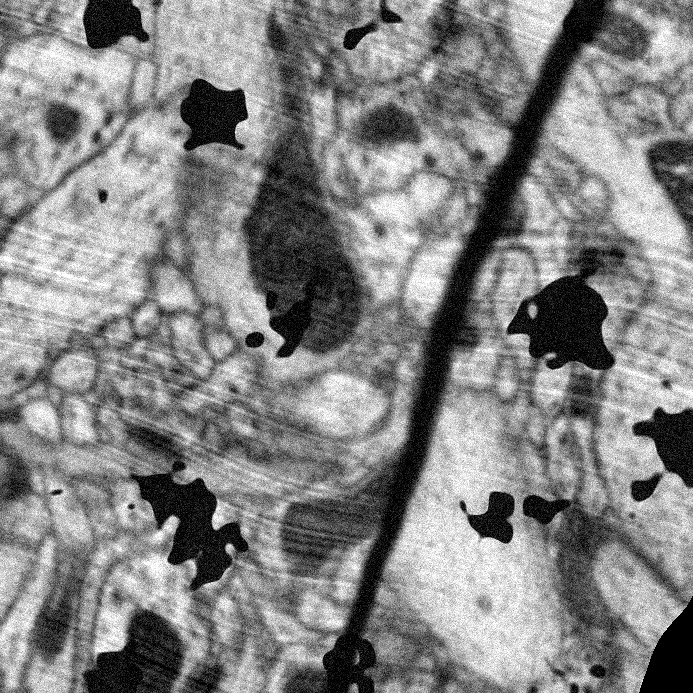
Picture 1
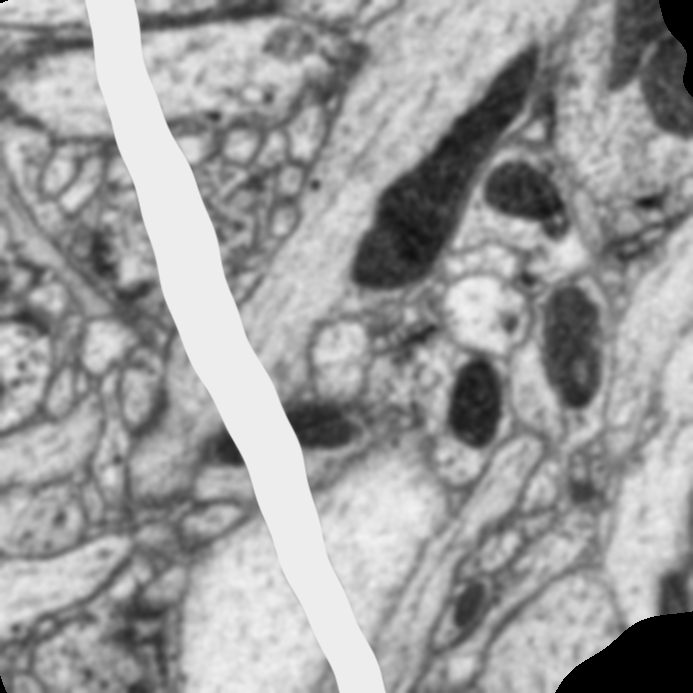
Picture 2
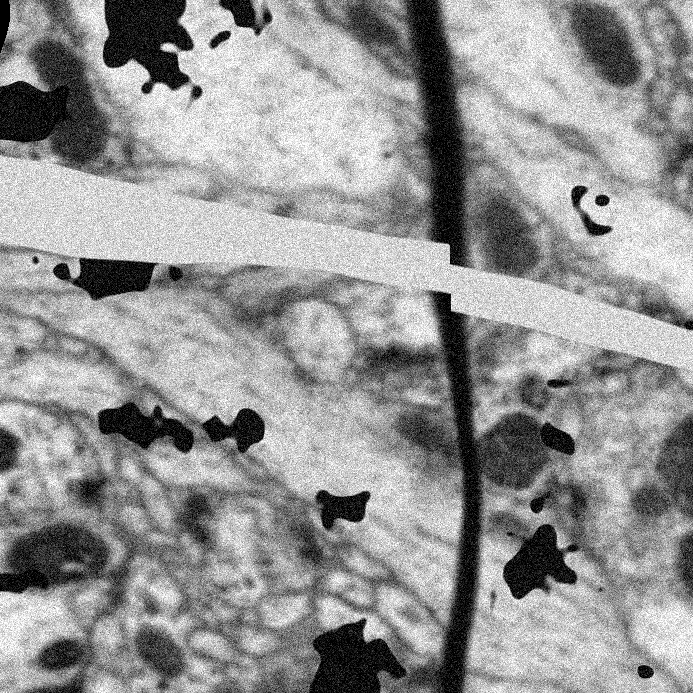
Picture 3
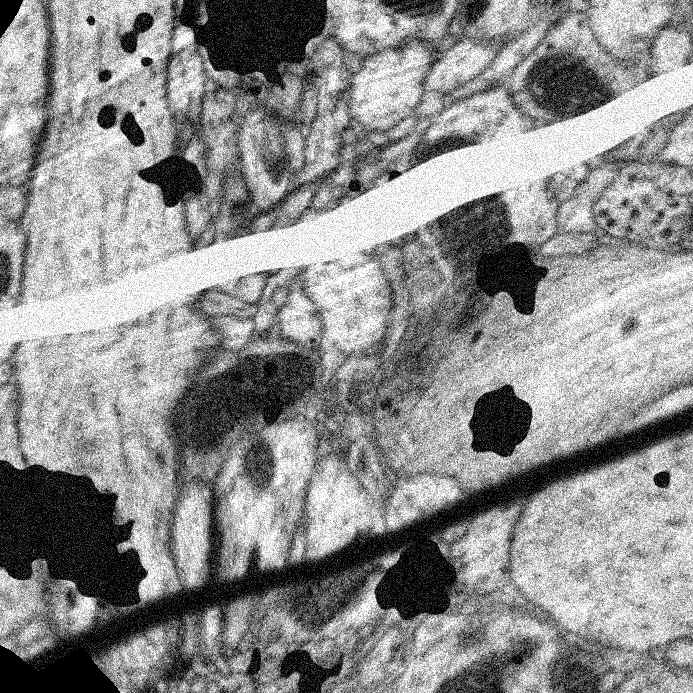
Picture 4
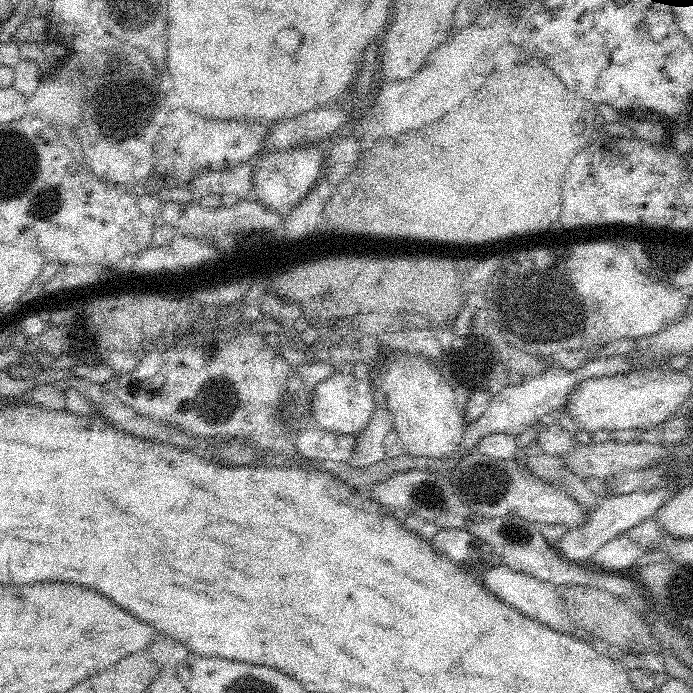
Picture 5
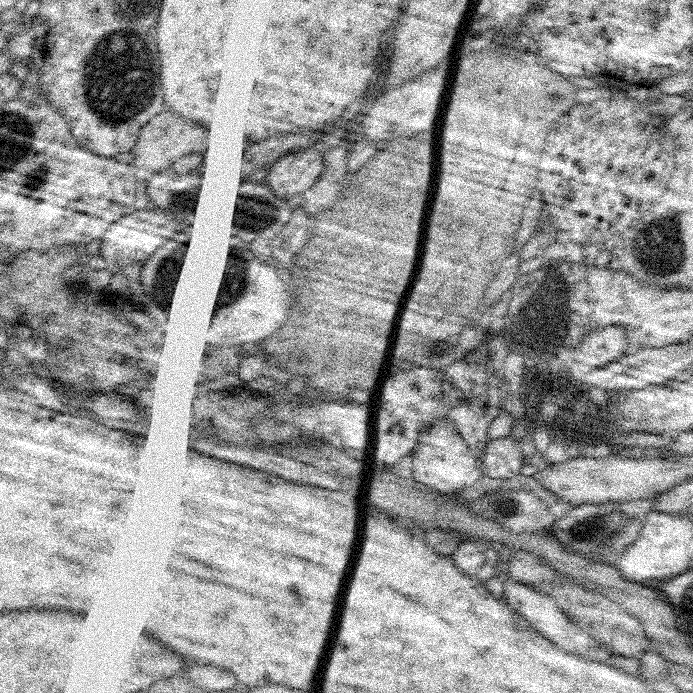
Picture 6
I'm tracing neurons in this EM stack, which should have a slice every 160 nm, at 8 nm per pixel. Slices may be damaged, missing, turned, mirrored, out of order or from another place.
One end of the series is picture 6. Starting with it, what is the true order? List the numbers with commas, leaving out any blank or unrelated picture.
6, 5, 4, 1, 2, 3

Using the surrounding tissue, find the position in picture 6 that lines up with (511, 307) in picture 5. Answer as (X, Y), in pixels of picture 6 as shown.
(511, 329)

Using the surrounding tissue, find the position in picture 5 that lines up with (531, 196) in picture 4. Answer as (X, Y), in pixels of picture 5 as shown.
(570, 261)

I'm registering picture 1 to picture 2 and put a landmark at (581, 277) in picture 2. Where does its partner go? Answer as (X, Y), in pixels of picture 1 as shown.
(486, 156)

